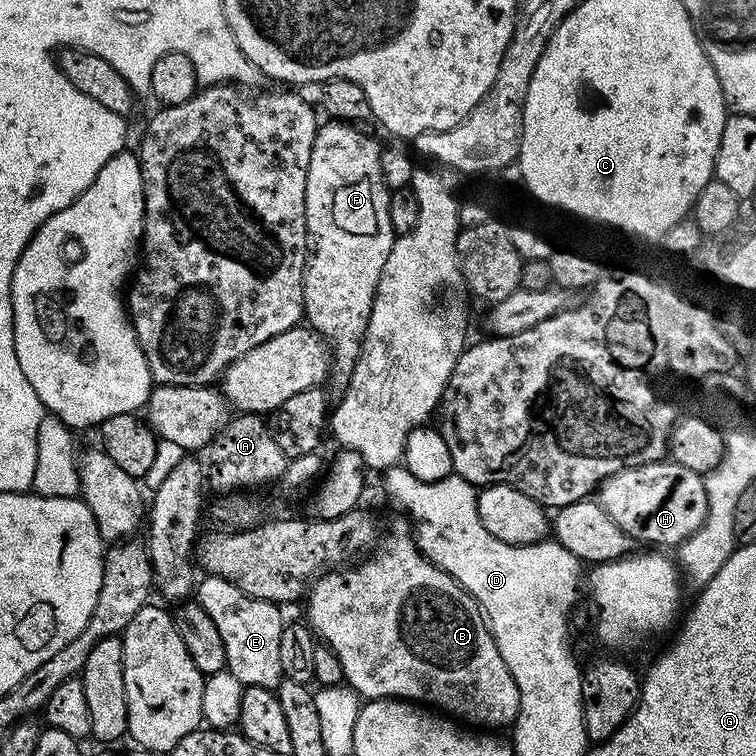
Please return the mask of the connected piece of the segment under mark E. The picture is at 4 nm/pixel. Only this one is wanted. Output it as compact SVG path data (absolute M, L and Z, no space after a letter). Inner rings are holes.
M205 575L195 585L194 600L210 614L210 622L218 626L222 634L222 646L226 646L226 668L241 686L262 686L276 689L285 679L281 667L280 645L286 618L281 605L258 598L250 598L234 582L226 578Z

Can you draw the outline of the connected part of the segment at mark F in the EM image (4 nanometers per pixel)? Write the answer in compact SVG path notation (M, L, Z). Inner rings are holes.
M324 123L316 129L306 174L308 251L304 262L304 316L307 323L328 341L336 380L340 386L344 386L360 357L360 345L364 343L364 333L368 330L368 319L376 300L378 282L390 258L394 233L388 209L390 189L382 178L381 141L376 141L370 133L364 132L368 130L354 124Z

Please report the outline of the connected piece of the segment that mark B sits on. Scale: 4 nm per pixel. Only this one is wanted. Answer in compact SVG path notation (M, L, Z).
M407 519L404 520L393 522L392 529L389 530L388 537L384 540L384 548L377 547L367 558L361 559L351 566L341 567L339 570L325 571L311 581L306 592L306 600L308 596L308 618L306 618L308 628L337 656L344 676L343 683L352 688L357 696L365 701L402 700L415 702L417 705L439 710L441 713L447 714L449 717L455 718L476 730L500 730L496 728L506 727L505 729L507 729L509 726L515 725L520 713L518 686L514 682L506 662L502 662L502 654L494 642L492 631L488 628L488 622L484 618L480 603L453 576L446 574L446 570L442 570L436 564L431 564L420 553L420 547L416 545L413 525Z

